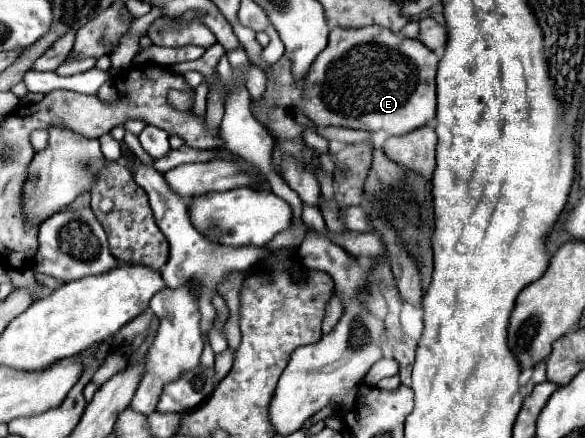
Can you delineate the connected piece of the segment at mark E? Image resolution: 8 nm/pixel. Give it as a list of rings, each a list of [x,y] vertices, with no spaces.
[[[370,25],[360,29],[332,29],[328,35],[326,49],[318,55],[314,61],[308,77],[302,83],[294,83],[290,75],[290,63],[288,59],[280,59],[274,63],[274,79],[268,81],[268,91],[262,99],[262,107],[256,113],[256,117],[262,121],[266,107],[278,105],[278,107],[298,107],[312,119],[316,125],[328,127],[348,127],[348,129],[364,129],[364,131],[386,131],[388,135],[406,135],[414,129],[420,129],[428,125],[436,117],[436,65],[440,57],[424,47],[418,39],[408,39],[398,33],[392,33],[386,27]]]

